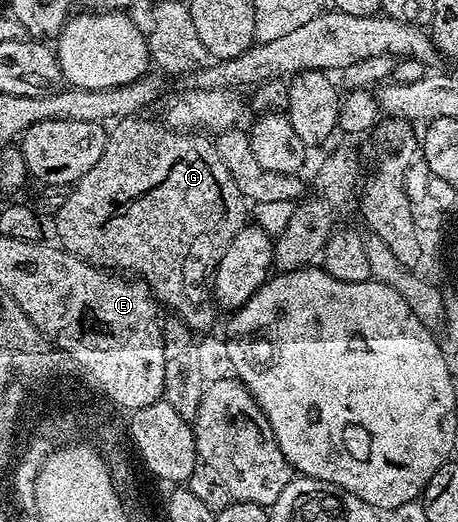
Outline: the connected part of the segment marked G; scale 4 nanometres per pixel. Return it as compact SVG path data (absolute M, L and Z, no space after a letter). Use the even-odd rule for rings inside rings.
M129 117L121 119L115 124L116 128L108 131L106 149L102 149L102 157L90 173L86 173L67 192L65 204L56 212L54 222L56 222L56 235L59 246L63 247L71 255L76 255L79 259L85 259L88 263L96 267L103 267L113 273L127 273L132 277L139 277L148 284L152 294L165 308L169 307L171 314L185 322L192 332L201 333L208 331L216 323L216 311L218 304L214 298L214 276L216 267L222 261L222 253L230 249L230 241L234 241L236 234L246 225L244 214L249 214L250 207L244 195L234 185L234 177L230 177L230 169L222 161L222 157L216 151L215 142L208 143L203 134L185 133L179 129L173 129L167 125L159 127L156 123L147 123L144 117Z

